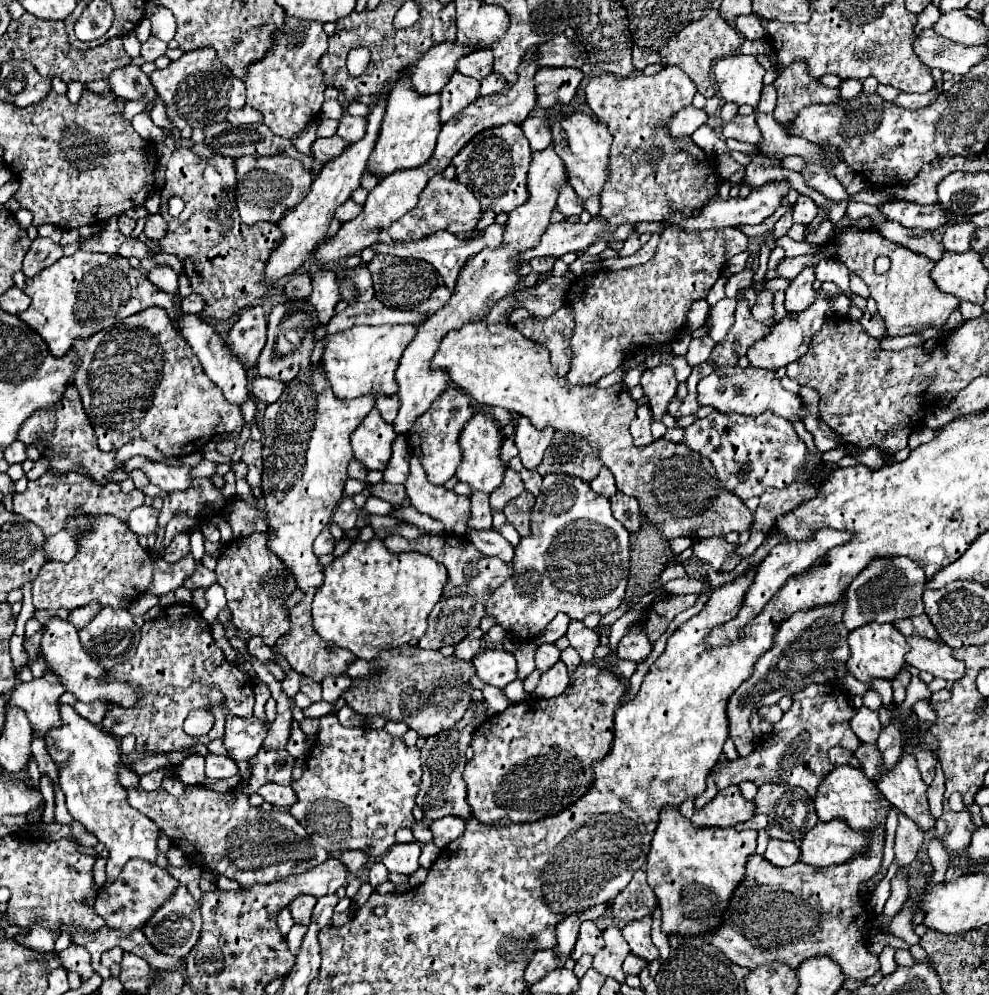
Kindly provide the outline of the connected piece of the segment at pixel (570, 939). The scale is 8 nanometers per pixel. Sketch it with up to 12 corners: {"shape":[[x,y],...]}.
{"shape":[[606,904],[572,914],[556,926],[556,954],[568,958],[580,924],[596,920]]}

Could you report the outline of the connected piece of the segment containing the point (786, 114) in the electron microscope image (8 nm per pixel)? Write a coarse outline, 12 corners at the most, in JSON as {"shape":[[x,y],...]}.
{"shape":[[806,60],[780,68],[774,118],[788,128],[810,104],[838,104],[840,88],[812,78]]}

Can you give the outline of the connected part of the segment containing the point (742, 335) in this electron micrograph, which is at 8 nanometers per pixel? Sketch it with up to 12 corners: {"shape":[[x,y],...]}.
{"shape":[[744,300],[738,302],[734,316],[736,322],[730,336],[722,344],[746,340],[750,348],[762,340],[776,324],[756,322],[746,308]]}

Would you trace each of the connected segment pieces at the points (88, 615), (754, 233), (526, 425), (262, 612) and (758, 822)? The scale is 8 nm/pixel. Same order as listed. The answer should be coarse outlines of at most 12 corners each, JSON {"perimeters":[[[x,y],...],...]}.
{"perimeters":[[[98,604],[71,610],[67,620],[76,628],[84,626],[98,614]],[[740,225],[738,228],[747,236],[757,238],[773,225]],[[516,420],[514,442],[524,468],[536,470],[552,432],[538,432],[530,420]],[[254,532],[214,572],[234,626],[274,646],[290,628],[290,572]],[[754,814],[738,824],[738,830],[760,830],[768,826],[766,814]]]}

